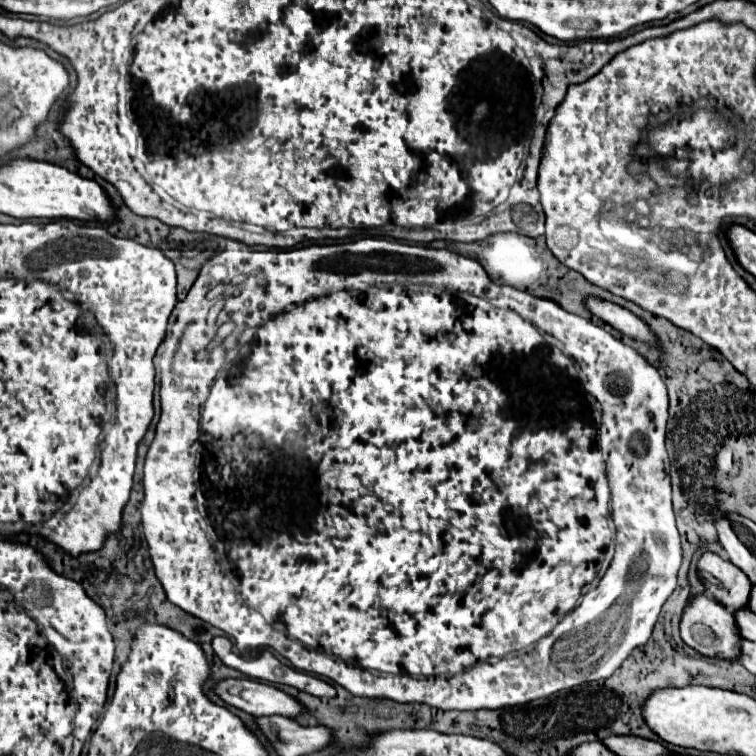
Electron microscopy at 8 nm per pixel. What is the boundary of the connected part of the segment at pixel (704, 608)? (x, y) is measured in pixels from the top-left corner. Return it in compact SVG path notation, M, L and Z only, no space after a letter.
M695 596L681 618L681 638L685 644L689 644L693 650L707 658L721 658L721 660L737 660L741 656L741 642L743 636L739 634L739 626L735 622L733 612L729 612L725 606L717 604L713 598L707 596Z

